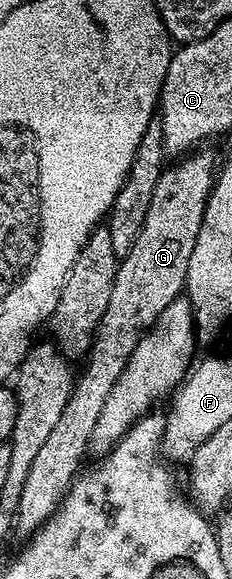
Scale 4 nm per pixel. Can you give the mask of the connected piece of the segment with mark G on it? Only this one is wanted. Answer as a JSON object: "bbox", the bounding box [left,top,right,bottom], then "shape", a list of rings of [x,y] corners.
{"bbox":[16,151,216,539],"shape":[[[194,151],[183,156],[174,166],[163,168],[158,177],[156,191],[152,195],[152,203],[148,203],[148,213],[144,215],[144,223],[140,227],[140,233],[136,235],[136,241],[121,258],[118,272],[114,274],[112,283],[112,295],[108,295],[108,307],[100,319],[98,328],[94,330],[85,358],[86,370],[77,374],[73,382],[68,403],[64,403],[64,411],[60,411],[60,420],[56,427],[48,435],[48,440],[40,446],[40,452],[36,459],[32,459],[32,468],[28,471],[28,479],[24,479],[24,491],[20,491],[20,503],[16,514],[16,533],[22,539],[29,538],[44,522],[58,509],[63,498],[69,492],[70,486],[76,479],[78,463],[82,455],[89,448],[90,435],[96,425],[96,419],[100,417],[100,410],[104,407],[104,399],[108,397],[108,391],[118,382],[120,375],[143,333],[178,297],[183,296],[188,275],[188,259],[192,259],[192,247],[196,247],[196,235],[200,235],[200,227],[204,219],[206,201],[210,198],[210,191],[214,187],[216,173],[214,169],[214,157],[210,153]]]}

